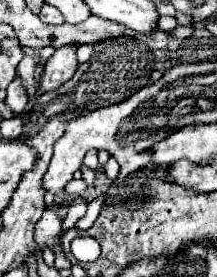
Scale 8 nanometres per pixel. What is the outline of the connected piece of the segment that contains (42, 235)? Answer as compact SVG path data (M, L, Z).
M49 207L45 209L45 215L39 219L37 227L35 227L35 241L37 241L37 249L41 251L43 247L53 247L55 245L55 237L61 233L61 217L59 217L59 209L57 207Z

